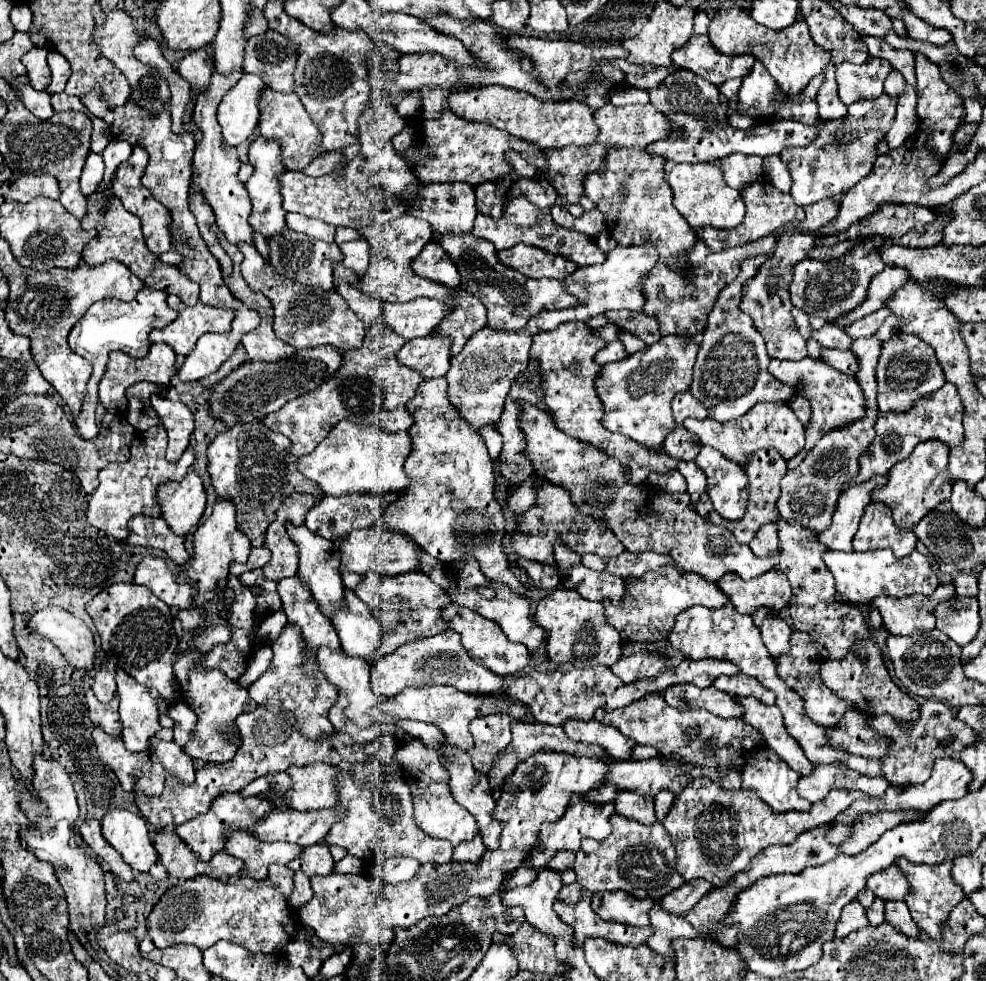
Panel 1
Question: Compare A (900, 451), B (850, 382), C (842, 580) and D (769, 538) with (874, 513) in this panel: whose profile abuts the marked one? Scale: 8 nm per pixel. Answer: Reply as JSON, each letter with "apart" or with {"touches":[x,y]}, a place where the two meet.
{"A":"apart","B":"apart","C":{"touches":[885,548]},"D":"apart"}

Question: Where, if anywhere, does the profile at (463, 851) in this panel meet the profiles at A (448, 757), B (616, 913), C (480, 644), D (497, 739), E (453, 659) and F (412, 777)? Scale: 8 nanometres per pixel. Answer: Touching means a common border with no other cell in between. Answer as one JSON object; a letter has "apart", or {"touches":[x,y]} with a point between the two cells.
{"A":{"touches":[482,841]},"B":"apart","C":"apart","D":"apart","E":"apart","F":{"touches":[466,840]}}

